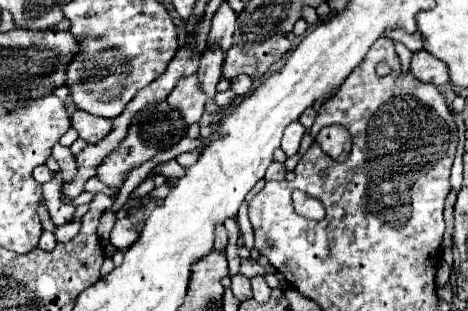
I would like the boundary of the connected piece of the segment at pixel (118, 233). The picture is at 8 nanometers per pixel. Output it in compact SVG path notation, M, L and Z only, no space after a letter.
M128 217L116 219L114 229L112 229L112 233L110 233L110 243L112 243L116 249L128 249L128 247L132 245L134 237L138 237L138 231L134 229L132 219L128 219Z

